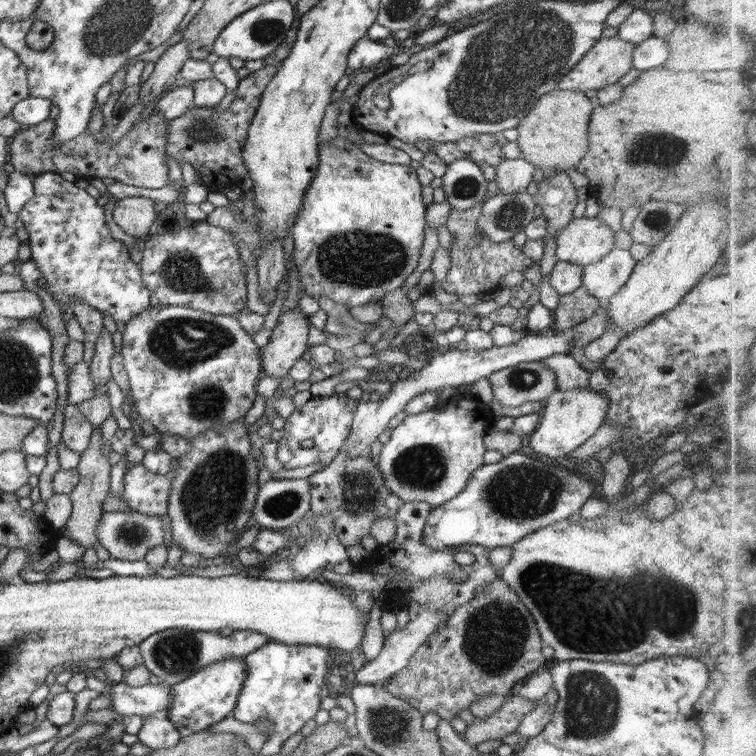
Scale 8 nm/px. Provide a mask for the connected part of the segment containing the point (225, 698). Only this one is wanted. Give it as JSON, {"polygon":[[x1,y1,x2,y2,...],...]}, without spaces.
{"polygon":[[244,656,228,657,200,668,178,684,172,685,173,701,163,715,174,723,182,737,206,730,232,715,245,679]]}

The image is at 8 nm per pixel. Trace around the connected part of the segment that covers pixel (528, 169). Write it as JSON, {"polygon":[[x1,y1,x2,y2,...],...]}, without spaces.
{"polygon":[[504,159,496,172,499,192,505,195,524,192,532,182,532,174,537,168,526,159]]}

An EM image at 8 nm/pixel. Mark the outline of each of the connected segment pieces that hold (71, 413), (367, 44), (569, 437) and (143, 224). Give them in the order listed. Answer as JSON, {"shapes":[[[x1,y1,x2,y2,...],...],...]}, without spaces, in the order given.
{"shapes":[[[76,404,66,405,62,424,61,442,81,456,91,446,95,427,78,411]],[[367,36,361,38,348,53,347,64,351,69,374,68,384,59,391,59,394,49]],[[581,388,550,392,539,416,539,426,530,436,530,447,539,458,564,461,573,451,585,444,605,424,610,407,608,395,602,391]],[[142,196,118,199,114,212,112,212,114,221,130,236,140,237,141,235,149,234,157,218,154,201]]]}

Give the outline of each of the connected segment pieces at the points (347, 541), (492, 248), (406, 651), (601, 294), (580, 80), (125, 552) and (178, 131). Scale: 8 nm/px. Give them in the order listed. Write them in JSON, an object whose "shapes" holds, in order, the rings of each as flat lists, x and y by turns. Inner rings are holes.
{"shapes":[[[343,447,331,465,308,477,313,513,318,518,328,516,332,520,336,536,344,547,360,545,362,536,370,535,370,528,378,518,394,520,405,503,386,487,383,473,369,451,351,458]],[[482,203,468,208,467,210,451,210,447,222,447,229,452,236,452,245,449,248,451,255,451,267,446,277,442,280,442,290,448,294,480,294,480,292,492,292,500,289,502,278,508,272,526,271,532,264,533,260,528,258,518,249,512,239,504,242,492,242,486,234,482,234,476,228,477,217,481,214]],[[424,607,416,614,416,618,408,621,402,629,396,628,393,633,390,633,387,637,384,636,384,644,379,655,355,672,354,678,358,685,376,685,389,680,393,674,399,673,407,665,416,649,424,644,428,640,428,636,438,628,438,624,444,623,446,619,446,615,440,613,440,609]],[[614,247,600,261,583,266,582,284,590,296,608,302,626,284,636,263,629,250]],[[603,36,584,54,584,58,558,84,557,89,585,92,605,88,618,83,620,78,634,69,632,52,636,44,622,40,619,36]],[[134,510,129,512,103,512,98,522,99,546,104,547,112,558,128,561,145,560,148,550,165,544,164,522,160,516,148,516]],[[271,61,264,68,254,72,251,71,246,78,242,78,236,88,236,97,234,97,234,100,226,110,220,110,218,106,214,108,206,106,193,107,186,114,170,120,170,124,166,128,166,141,168,141,168,144,166,144,166,160,170,160,173,157,180,166,182,166,183,161,191,163,196,173,201,176,202,184,207,190,220,191,223,186,238,185,238,182,247,172,244,166,244,159,242,159,242,148,247,139,247,132,260,104,260,97,266,86,272,81,277,68,278,63]]]}

